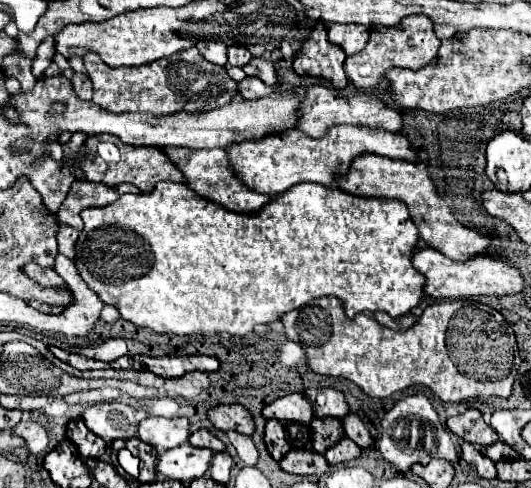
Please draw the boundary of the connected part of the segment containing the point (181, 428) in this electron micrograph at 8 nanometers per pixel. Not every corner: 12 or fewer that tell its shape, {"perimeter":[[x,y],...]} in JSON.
{"perimeter":[[145,417],[139,439],[157,453],[189,439],[187,417]]}

